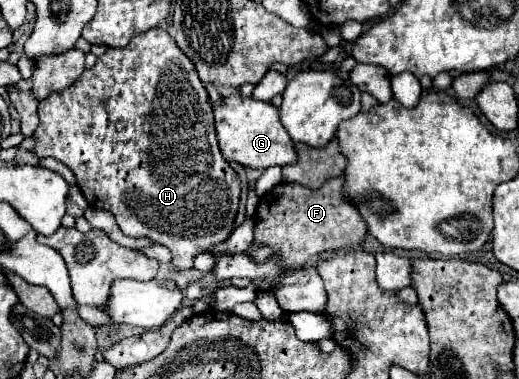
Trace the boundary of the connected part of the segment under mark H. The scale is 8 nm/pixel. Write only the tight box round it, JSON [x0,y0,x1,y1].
[33,28,241,270]

